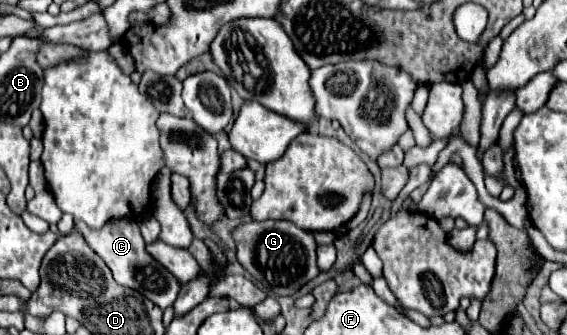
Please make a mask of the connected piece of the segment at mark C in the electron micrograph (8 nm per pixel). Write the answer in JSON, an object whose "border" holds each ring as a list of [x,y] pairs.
{"border":[[[128,217],[110,219],[102,229],[92,229],[86,223],[76,221],[76,229],[82,231],[82,235],[88,241],[88,245],[106,261],[106,265],[110,267],[116,283],[140,291],[146,299],[156,303],[160,309],[166,309],[166,307],[170,307],[174,303],[182,283],[170,271],[166,271],[166,267],[156,263],[144,251],[144,239],[142,239],[138,223],[134,219],[128,219]]]}

